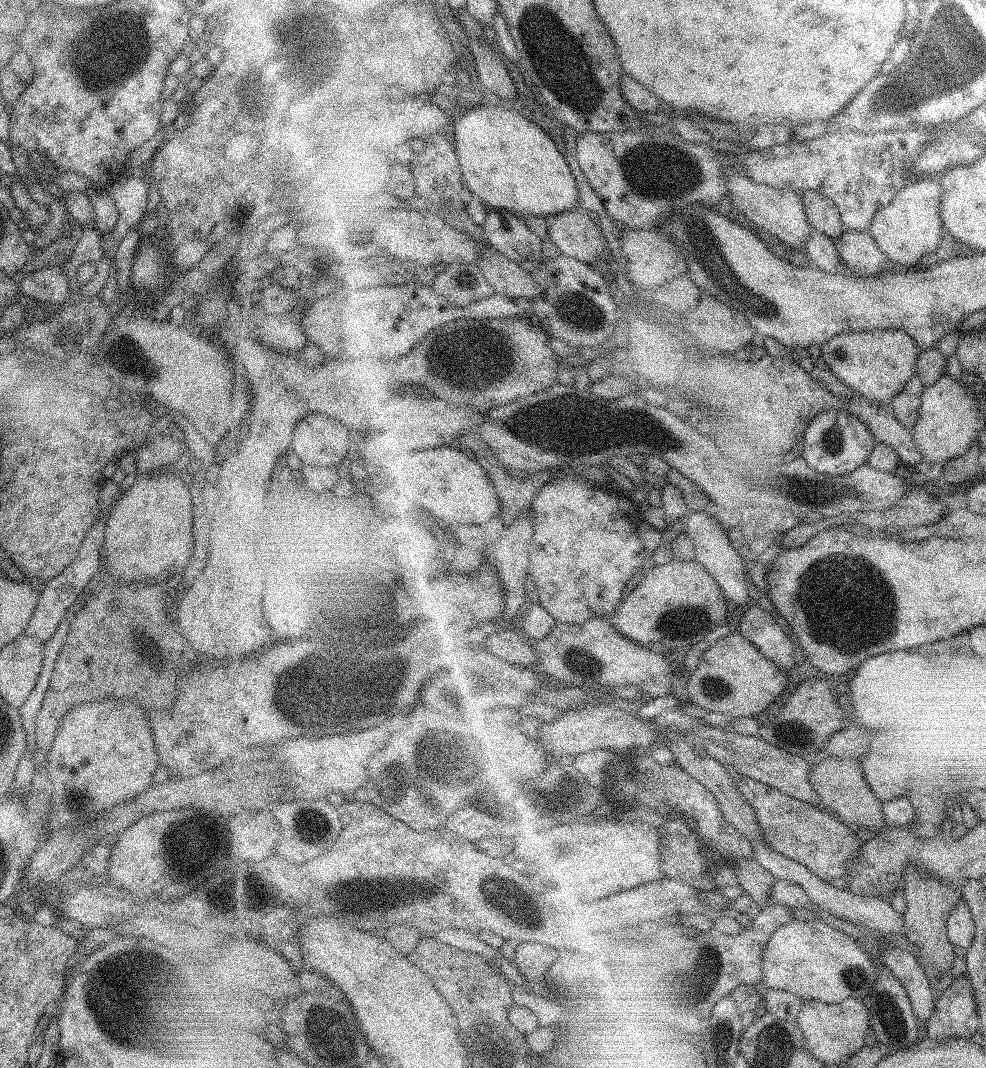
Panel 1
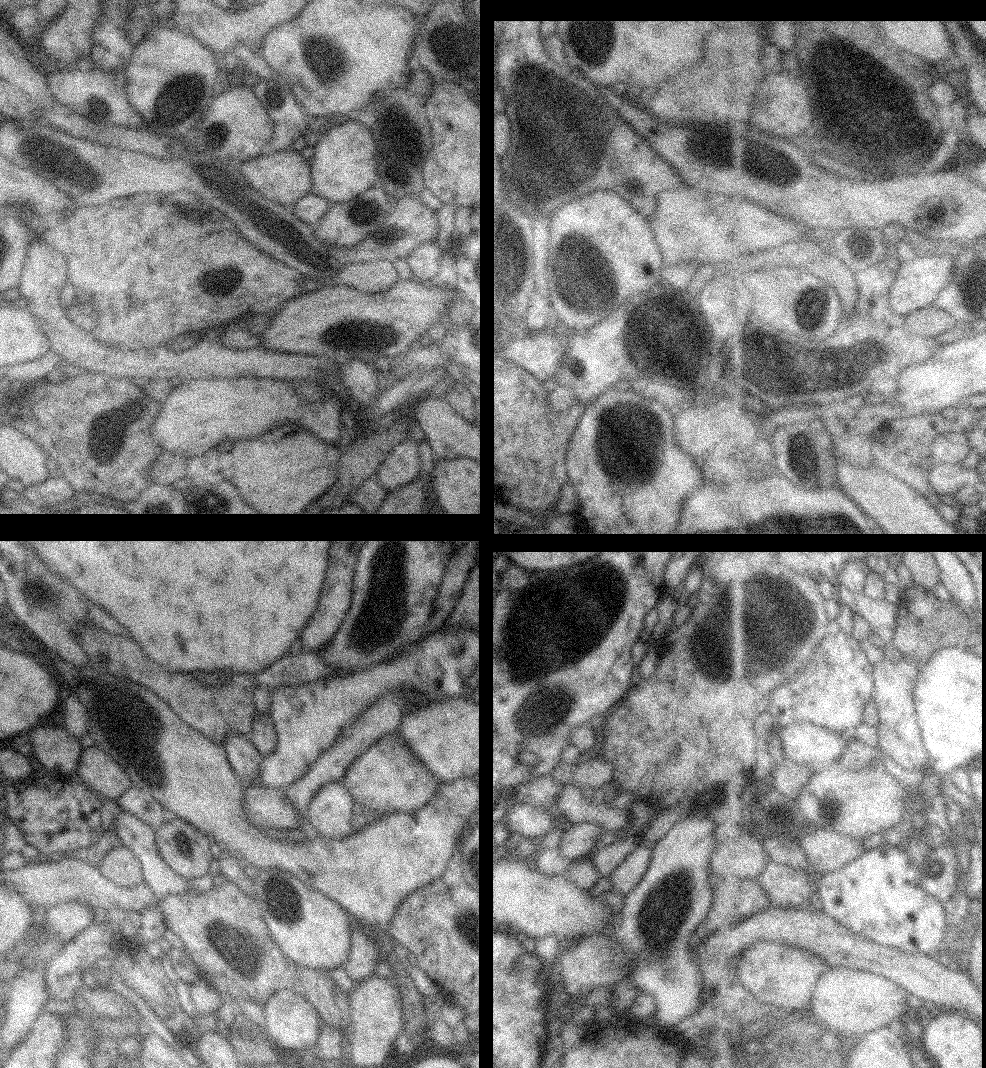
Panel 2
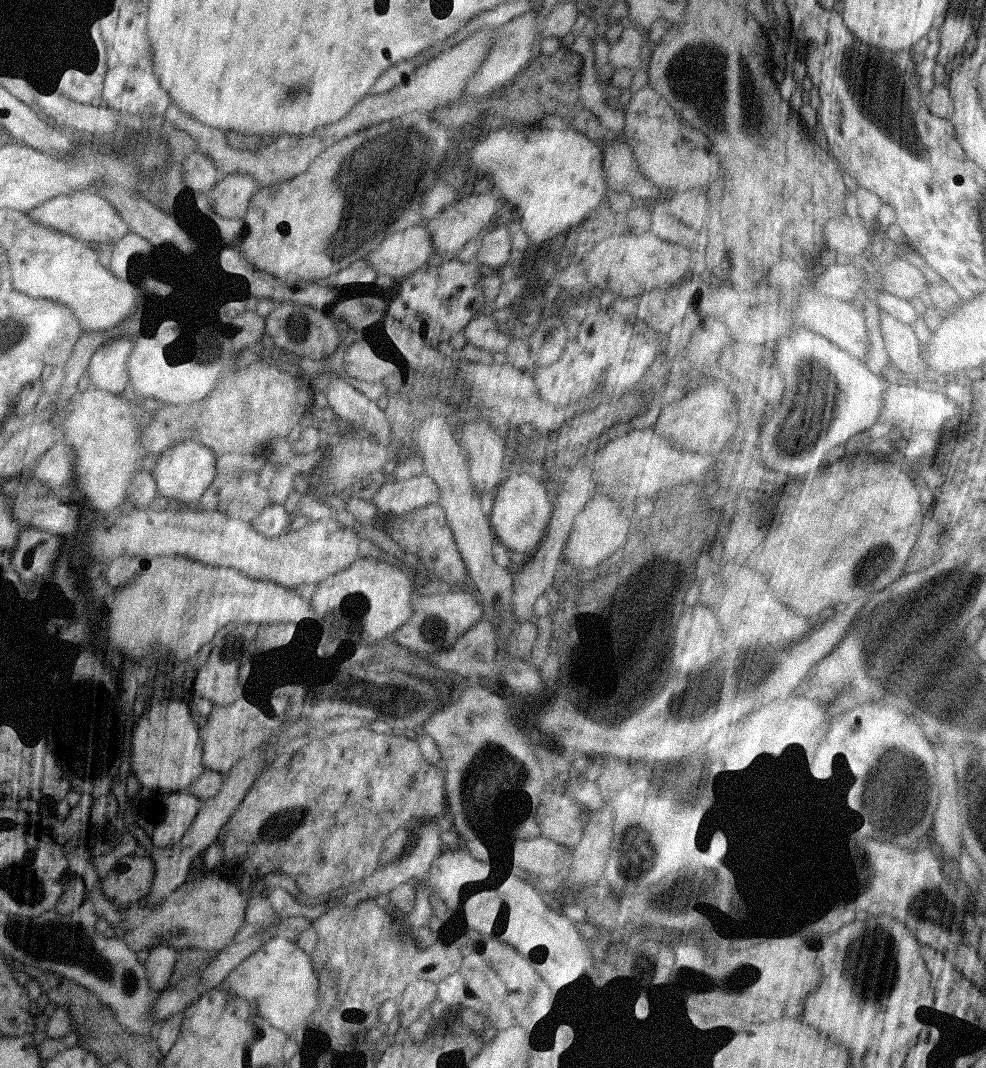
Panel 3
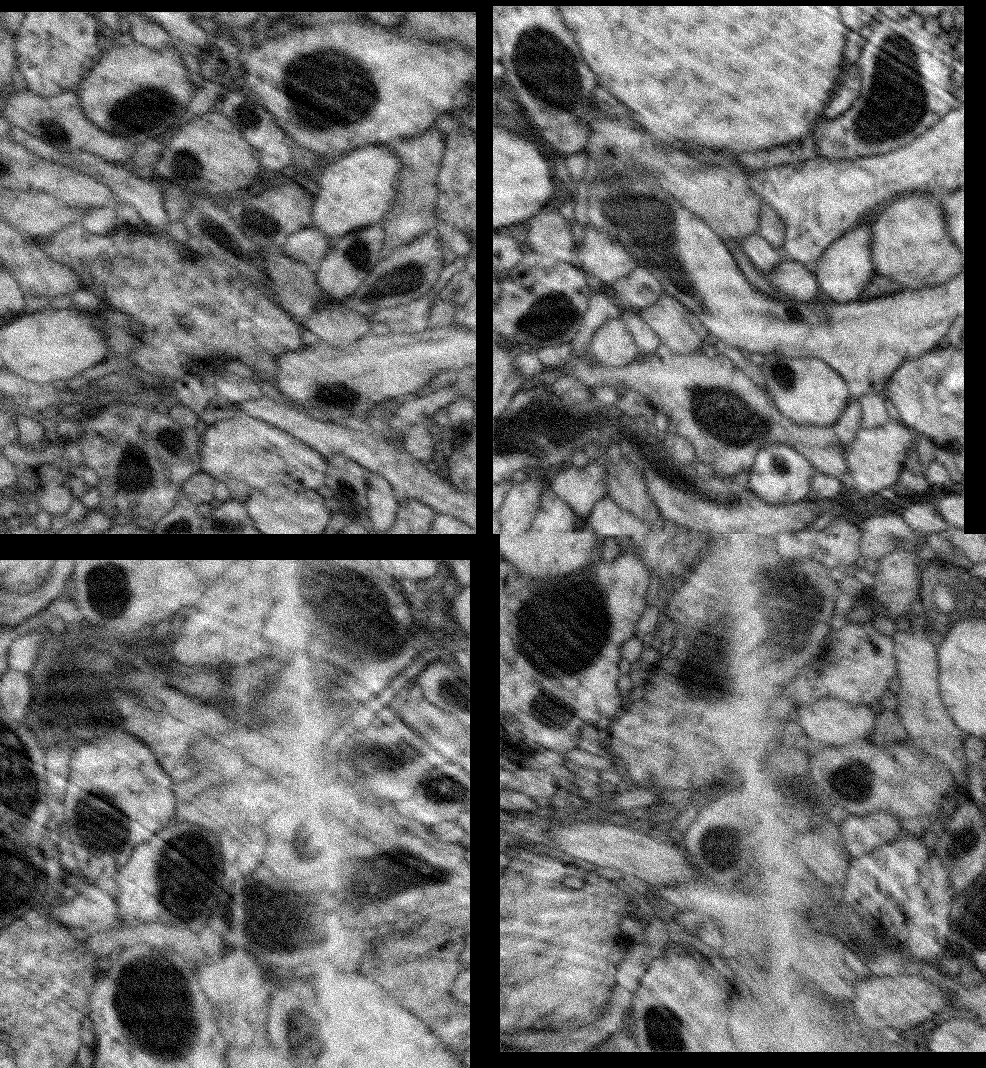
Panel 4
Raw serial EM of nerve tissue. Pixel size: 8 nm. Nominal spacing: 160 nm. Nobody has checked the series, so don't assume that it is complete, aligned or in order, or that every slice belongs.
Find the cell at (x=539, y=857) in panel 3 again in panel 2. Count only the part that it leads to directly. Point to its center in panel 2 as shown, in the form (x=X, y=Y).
(x=931, y=321)

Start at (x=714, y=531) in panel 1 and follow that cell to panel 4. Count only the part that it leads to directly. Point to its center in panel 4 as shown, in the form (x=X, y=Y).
(x=618, y=531)

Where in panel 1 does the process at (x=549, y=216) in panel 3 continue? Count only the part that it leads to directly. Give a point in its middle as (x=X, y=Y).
(x=512, y=163)

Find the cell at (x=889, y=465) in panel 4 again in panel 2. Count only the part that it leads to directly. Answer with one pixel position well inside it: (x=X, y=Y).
(x=376, y=1012)

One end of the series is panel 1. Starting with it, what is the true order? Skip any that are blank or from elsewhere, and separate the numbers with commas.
1, 4, 2, 3

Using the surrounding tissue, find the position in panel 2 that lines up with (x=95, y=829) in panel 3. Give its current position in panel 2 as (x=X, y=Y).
(x=409, y=232)

